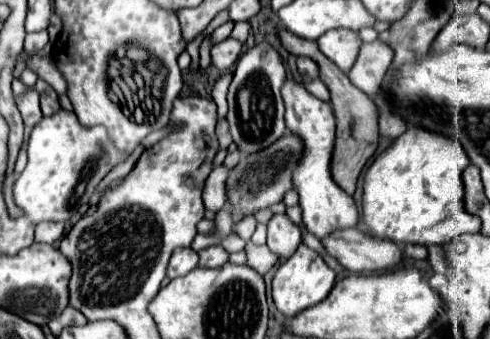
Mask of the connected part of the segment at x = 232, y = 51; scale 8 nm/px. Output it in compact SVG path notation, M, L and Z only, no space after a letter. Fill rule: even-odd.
M227 37L221 43L215 43L213 49L211 49L213 65L219 67L219 69L229 69L239 59L241 47L243 47L243 43L233 39L233 37Z

